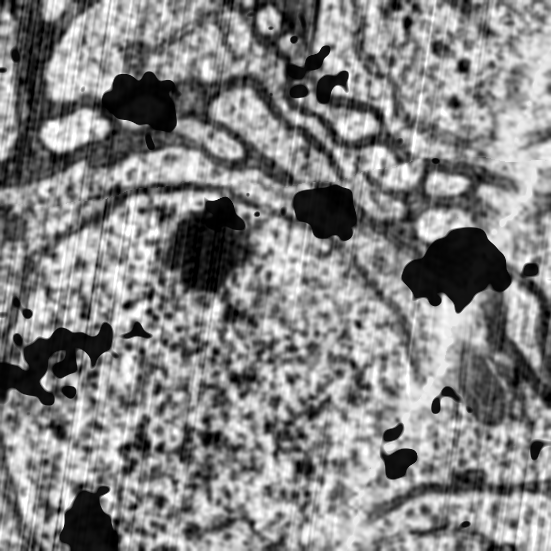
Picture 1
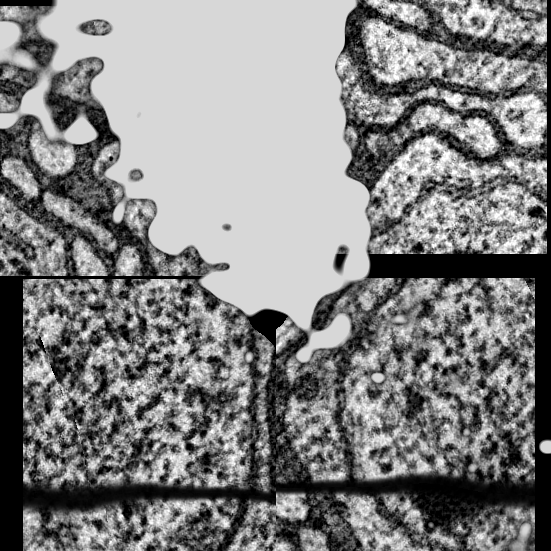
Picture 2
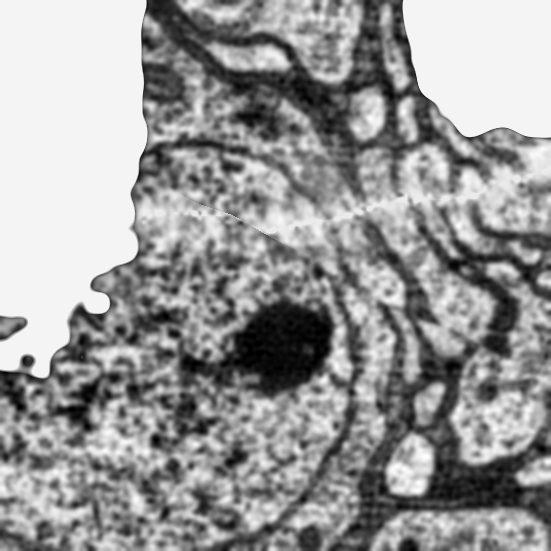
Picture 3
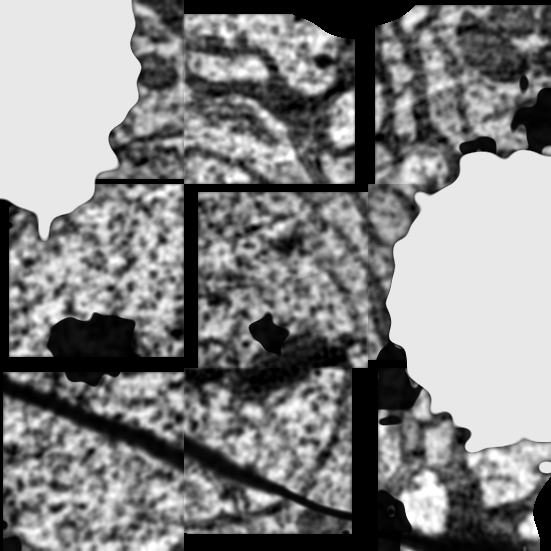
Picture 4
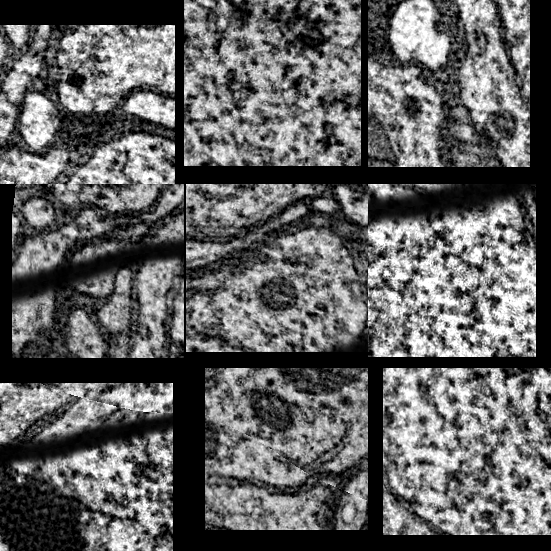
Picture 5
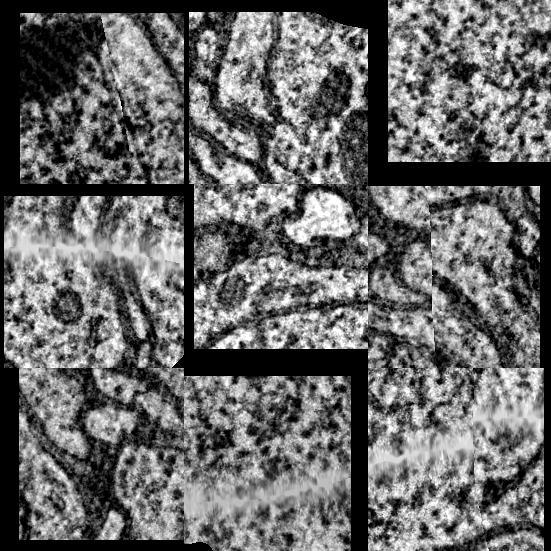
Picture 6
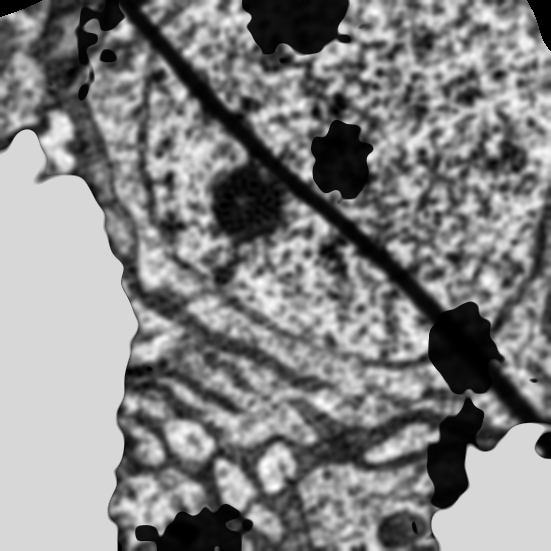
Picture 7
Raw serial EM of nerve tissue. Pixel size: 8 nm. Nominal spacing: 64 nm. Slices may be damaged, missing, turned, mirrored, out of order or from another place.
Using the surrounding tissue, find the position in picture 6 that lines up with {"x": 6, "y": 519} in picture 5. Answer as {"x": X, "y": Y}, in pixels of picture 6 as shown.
{"x": 54, "y": 27}

